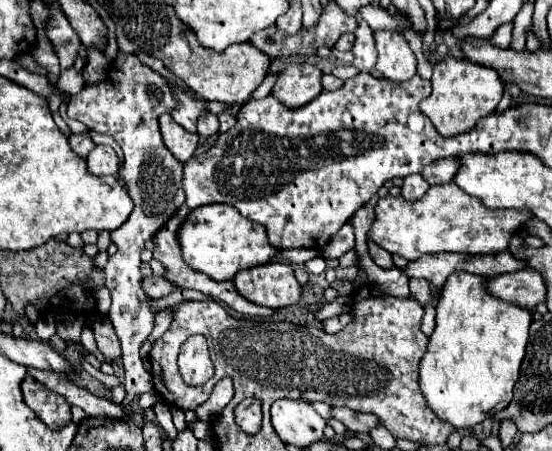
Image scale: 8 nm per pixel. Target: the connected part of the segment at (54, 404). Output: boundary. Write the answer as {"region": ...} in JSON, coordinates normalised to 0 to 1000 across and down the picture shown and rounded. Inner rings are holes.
{"region":[[[47,834],[40,847],[40,874],[47,900],[91,949],[109,953],[127,936],[127,896],[116,878],[87,865],[80,851]]]}

